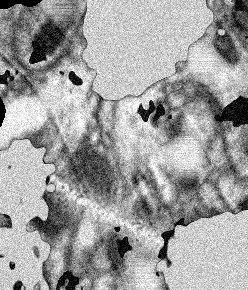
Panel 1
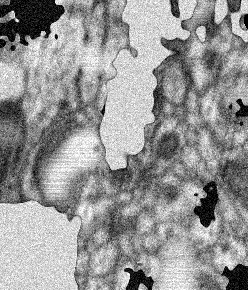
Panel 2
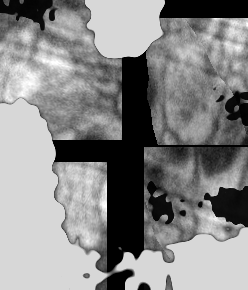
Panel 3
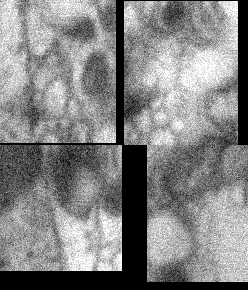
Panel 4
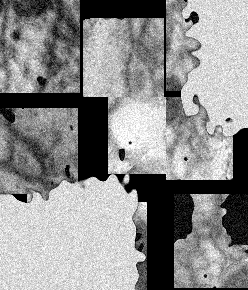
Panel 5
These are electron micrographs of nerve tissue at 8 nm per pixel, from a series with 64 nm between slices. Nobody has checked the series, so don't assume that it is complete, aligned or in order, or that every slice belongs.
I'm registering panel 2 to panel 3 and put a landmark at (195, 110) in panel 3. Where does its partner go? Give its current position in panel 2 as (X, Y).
(230, 114)

